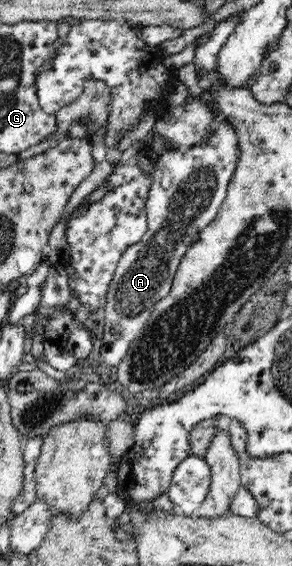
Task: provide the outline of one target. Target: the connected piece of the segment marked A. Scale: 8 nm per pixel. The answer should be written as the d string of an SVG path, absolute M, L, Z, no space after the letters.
M229 122L219 123L206 144L170 150L157 156L153 183L146 201L148 230L121 256L103 307L103 367L114 371L121 365L133 341L145 330L155 305L169 295L181 257L199 239L203 228L215 219L239 156L237 132Z

